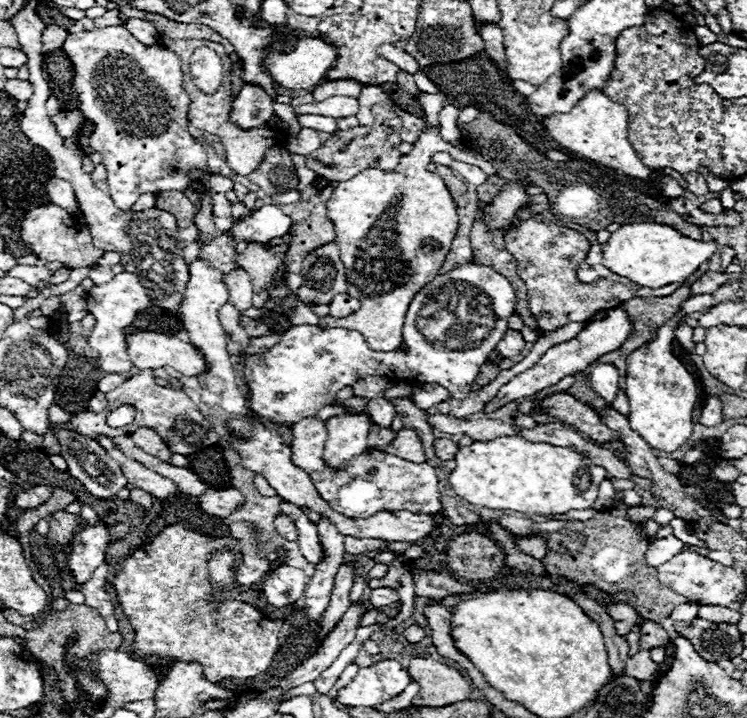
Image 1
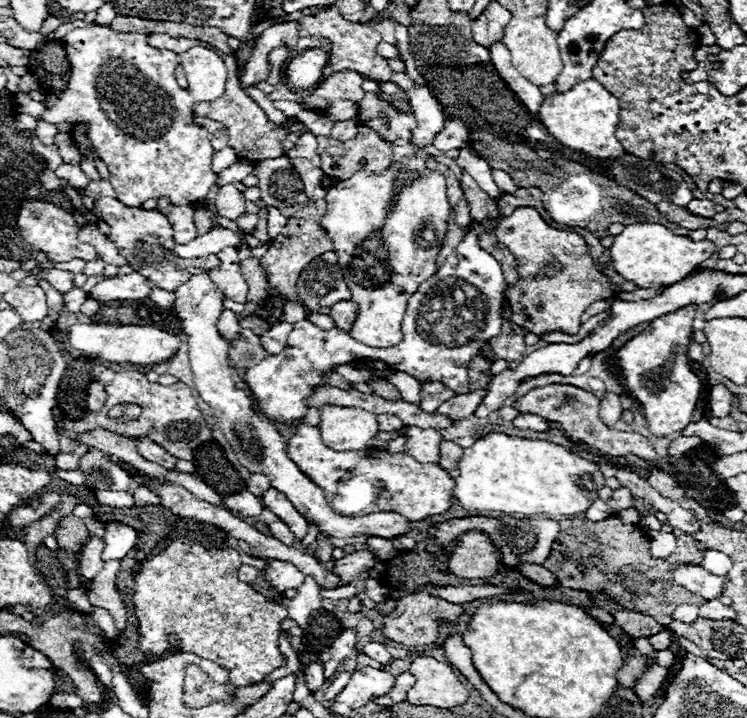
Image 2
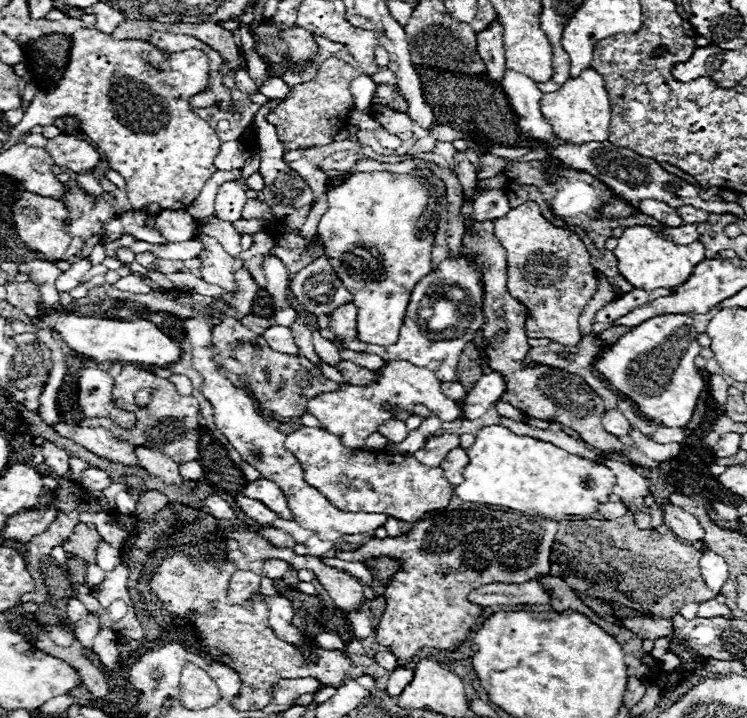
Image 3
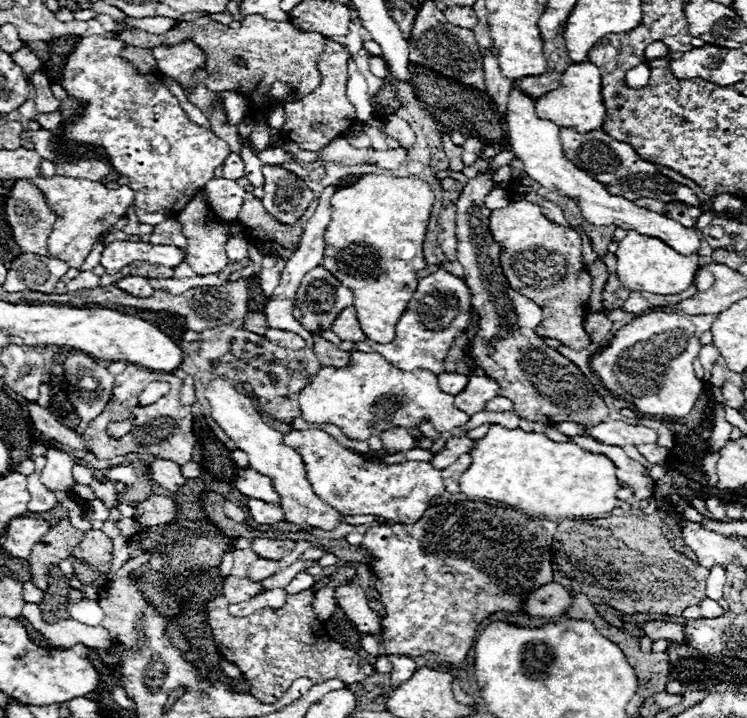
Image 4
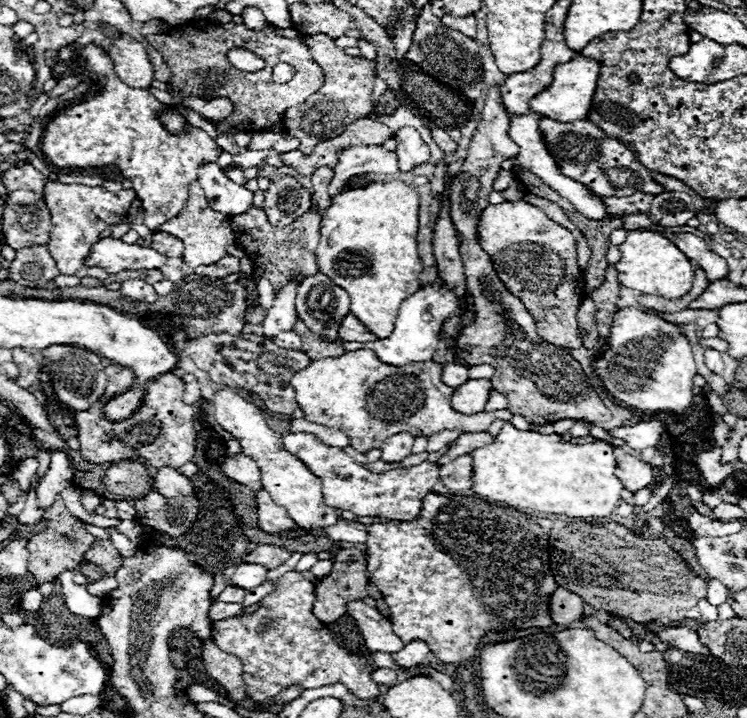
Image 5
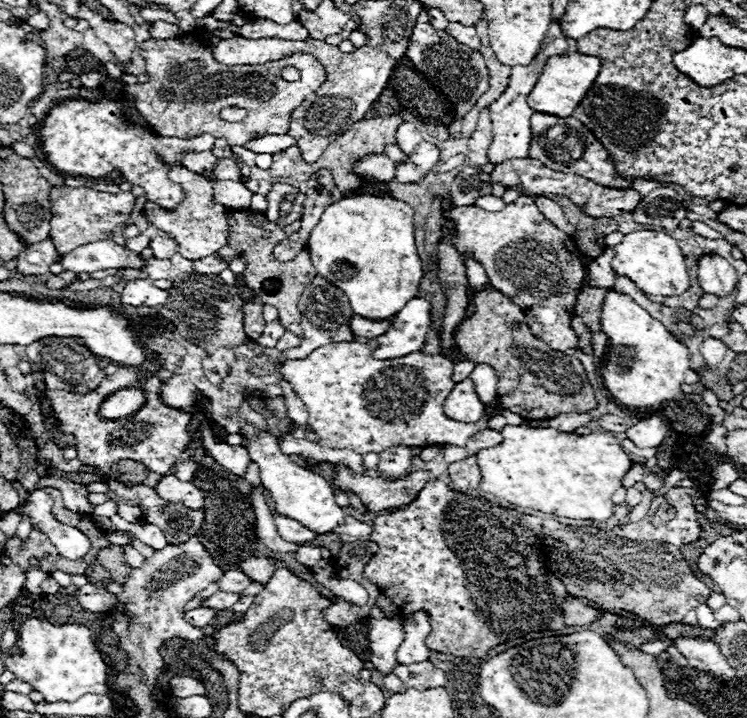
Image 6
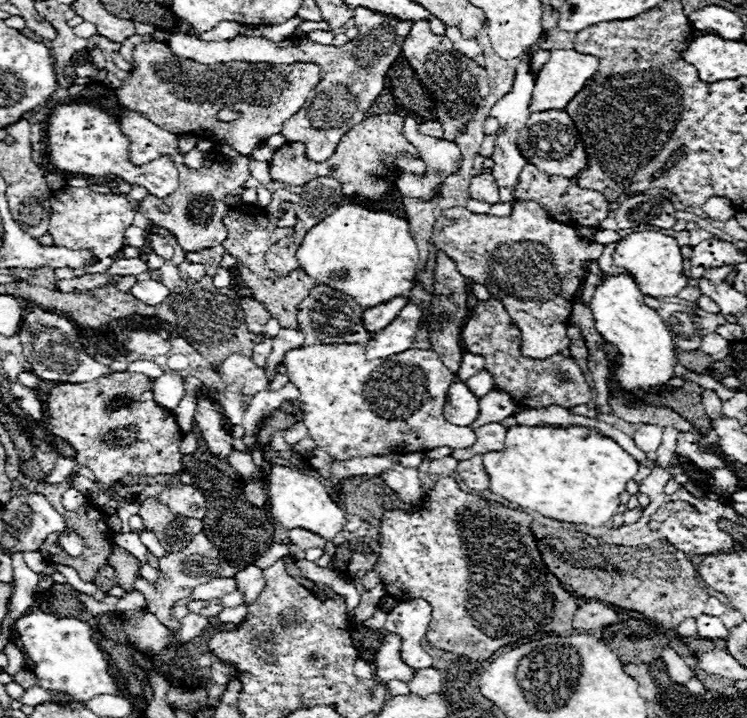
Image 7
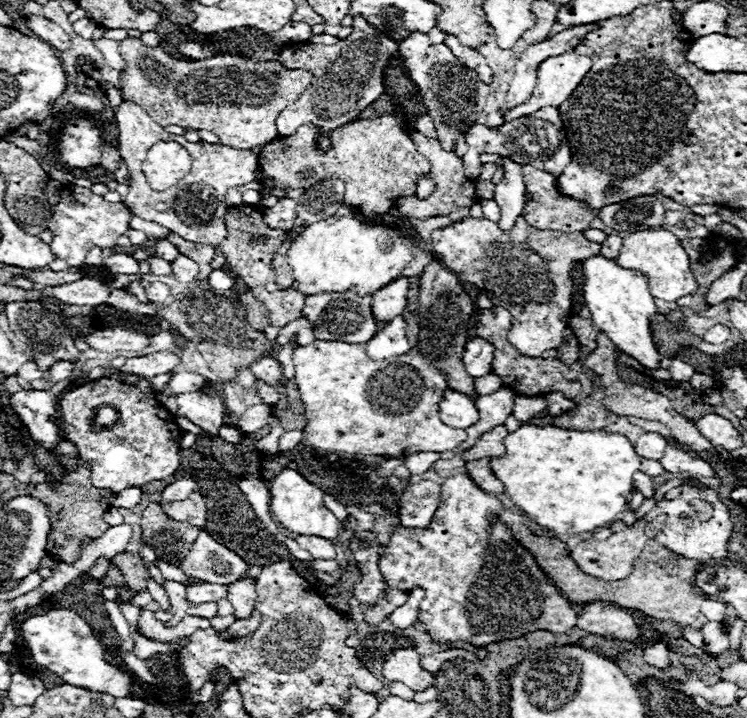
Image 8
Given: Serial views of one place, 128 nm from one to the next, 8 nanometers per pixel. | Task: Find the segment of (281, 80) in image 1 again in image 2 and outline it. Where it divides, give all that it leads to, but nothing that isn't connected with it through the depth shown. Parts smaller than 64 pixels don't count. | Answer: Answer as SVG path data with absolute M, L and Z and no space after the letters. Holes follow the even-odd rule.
M320 48L306 50L284 66L284 78L292 88L312 88L322 78L322 68L328 54Z

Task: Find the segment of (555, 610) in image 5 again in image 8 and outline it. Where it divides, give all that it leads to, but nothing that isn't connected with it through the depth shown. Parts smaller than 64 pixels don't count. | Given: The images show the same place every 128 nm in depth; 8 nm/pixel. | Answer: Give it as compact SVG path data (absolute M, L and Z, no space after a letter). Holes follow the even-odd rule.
M608 601L590 602L578 612L577 624L580 630L598 634L610 640L634 642L640 638L636 618L622 608L616 608Z

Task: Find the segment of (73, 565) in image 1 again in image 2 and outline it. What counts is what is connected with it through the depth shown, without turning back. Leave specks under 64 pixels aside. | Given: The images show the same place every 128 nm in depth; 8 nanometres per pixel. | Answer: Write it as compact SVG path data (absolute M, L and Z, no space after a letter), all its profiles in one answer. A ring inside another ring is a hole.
M92 536L86 546L82 548L80 554L80 574L84 580L92 580L98 572L98 566L102 564L102 550L104 550L104 542L96 536Z

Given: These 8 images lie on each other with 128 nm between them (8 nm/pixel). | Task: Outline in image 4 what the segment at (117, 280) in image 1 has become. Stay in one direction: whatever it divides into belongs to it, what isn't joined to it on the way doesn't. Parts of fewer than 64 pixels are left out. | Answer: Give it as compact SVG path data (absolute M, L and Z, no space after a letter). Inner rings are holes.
M126 276L116 284L120 290L138 296L138 298L148 298L154 294L154 288L148 284L146 278L138 278L138 276Z

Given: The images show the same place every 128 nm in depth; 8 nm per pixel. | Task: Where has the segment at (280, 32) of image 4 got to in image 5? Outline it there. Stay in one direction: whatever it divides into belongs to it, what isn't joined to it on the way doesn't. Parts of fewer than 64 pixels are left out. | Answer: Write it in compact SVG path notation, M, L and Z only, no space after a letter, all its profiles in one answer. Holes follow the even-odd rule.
M204 20L204 22L188 22L184 26L178 26L174 28L172 32L168 34L150 34L146 36L146 40L150 42L150 46L154 46L154 50L158 50L164 58L164 62L168 64L170 68L170 84L168 84L168 92L170 96L178 102L178 104L184 104L182 102L182 96L202 96L202 98L228 98L232 104L234 104L234 110L232 114L226 118L226 120L220 120L220 122L214 122L216 126L216 132L220 134L236 134L236 132L258 132L258 130L272 130L278 122L282 122L282 116L288 108L292 106L298 106L302 104L308 96L312 96L314 92L318 92L318 88L324 84L324 72L322 68L314 62L310 50L306 44L302 44L302 38L282 38L282 36L276 36L274 30L270 28L264 28L264 30L246 30L244 24L238 24L230 30L224 30L220 24L216 22L210 22L210 20ZM234 46L244 46L248 50L254 50L258 56L264 58L266 66L264 70L260 72L240 72L236 70L228 60L226 60L226 52ZM278 62L288 62L296 68L296 76L286 82L286 84L276 84L272 80L272 68L278 64Z

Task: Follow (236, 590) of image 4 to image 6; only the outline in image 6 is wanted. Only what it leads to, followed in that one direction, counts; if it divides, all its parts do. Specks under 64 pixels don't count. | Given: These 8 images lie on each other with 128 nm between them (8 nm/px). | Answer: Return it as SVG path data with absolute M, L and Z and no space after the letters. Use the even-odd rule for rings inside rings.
M216 592L216 594L212 594L210 598L206 598L204 602L202 602L202 606L206 606L206 608L214 608L214 610L226 610L226 608L230 608L232 604L236 604L240 598L236 596L236 594L230 594L230 592Z

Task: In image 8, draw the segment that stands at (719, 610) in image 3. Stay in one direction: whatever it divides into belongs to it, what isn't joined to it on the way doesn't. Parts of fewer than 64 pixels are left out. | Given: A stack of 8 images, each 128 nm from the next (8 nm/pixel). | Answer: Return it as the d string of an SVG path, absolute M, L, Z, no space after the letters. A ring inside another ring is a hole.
M706 622L702 634L704 634L704 650L708 654L720 654L728 650L728 636L720 622Z

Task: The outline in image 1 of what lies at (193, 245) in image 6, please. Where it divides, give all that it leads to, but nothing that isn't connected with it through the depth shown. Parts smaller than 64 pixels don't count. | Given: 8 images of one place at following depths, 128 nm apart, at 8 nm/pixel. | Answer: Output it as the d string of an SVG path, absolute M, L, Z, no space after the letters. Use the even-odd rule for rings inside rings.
M236 268L236 270L228 272L228 274L224 274L224 284L228 286L230 302L238 310L246 310L246 308L252 306L254 288L252 288L252 282L250 282L250 276L242 268Z

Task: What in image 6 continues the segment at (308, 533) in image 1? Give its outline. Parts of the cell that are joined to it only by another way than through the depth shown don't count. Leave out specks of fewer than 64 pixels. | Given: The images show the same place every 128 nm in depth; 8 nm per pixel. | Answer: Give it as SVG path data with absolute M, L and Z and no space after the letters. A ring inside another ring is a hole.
M208 420L204 422L202 442L204 442L204 448L208 450L208 454L218 464L222 464L228 472L232 472L236 476L244 476L246 466L250 462L250 456L248 456L248 452L246 452L244 446L230 446L226 442L216 440L216 436L212 434L212 428L210 428L210 422Z

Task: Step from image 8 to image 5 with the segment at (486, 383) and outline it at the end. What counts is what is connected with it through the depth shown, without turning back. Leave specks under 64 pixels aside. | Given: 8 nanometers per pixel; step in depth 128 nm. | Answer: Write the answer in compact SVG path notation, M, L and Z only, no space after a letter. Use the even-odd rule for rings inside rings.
M480 364L480 366L470 366L468 368L468 376L470 378L484 378L484 380L490 380L494 376L494 368L490 364ZM492 390L486 403L486 412L494 412L494 410L506 410L506 408L508 408L506 398L504 398L502 394L498 394L496 390Z

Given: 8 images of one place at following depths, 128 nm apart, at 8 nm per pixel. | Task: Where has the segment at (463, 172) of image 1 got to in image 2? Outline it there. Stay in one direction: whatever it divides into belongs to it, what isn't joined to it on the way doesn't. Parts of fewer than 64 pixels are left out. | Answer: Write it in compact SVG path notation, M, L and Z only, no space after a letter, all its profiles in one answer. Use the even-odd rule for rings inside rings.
M462 148L462 150L460 150L460 156L456 158L456 162L458 162L460 168L464 168L464 170L474 178L474 182L476 182L492 200L500 202L502 192L500 192L498 186L494 184L490 166L488 166L488 162L486 162L482 156L478 156L474 150Z

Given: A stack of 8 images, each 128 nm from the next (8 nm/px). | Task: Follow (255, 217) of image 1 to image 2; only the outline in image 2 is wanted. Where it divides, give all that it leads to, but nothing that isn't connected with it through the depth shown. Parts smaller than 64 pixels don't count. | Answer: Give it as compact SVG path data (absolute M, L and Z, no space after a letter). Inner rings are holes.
M216 228L204 236L198 236L196 240L192 240L192 244L178 244L174 248L174 254L178 258L200 258L200 256L216 254L216 252L220 252L220 248L236 246L240 242L242 242L242 238L236 232L232 232L228 228Z

